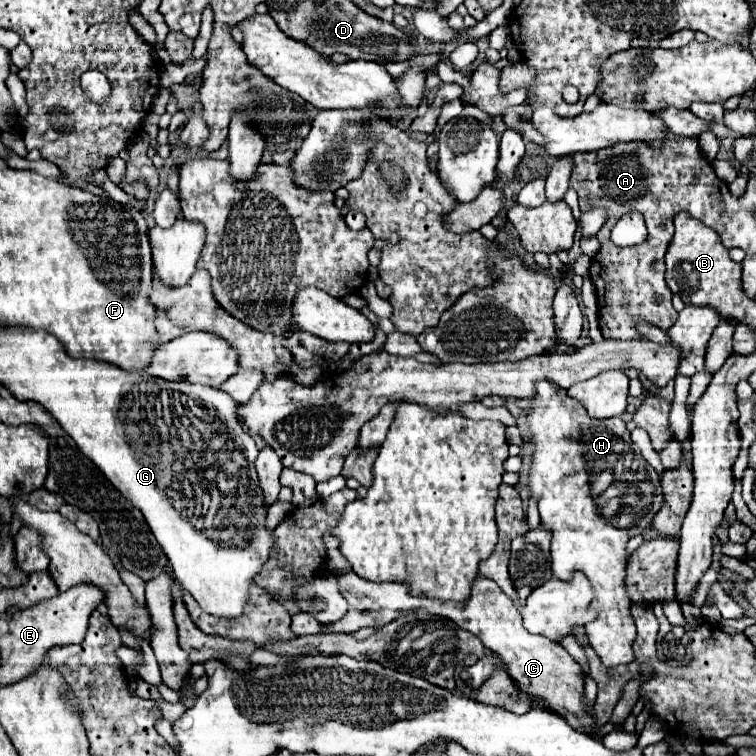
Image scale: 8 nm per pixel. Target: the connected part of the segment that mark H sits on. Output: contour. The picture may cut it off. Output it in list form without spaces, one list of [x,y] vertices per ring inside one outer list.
[[[542,381],[536,385],[536,395],[530,399],[526,419],[530,431],[528,443],[532,447],[526,487],[530,497],[538,499],[542,525],[552,533],[552,573],[564,581],[572,577],[572,571],[582,571],[588,577],[594,589],[594,601],[590,605],[596,611],[596,619],[586,625],[588,643],[596,649],[606,667],[630,663],[630,659],[634,661],[632,643],[636,637],[636,627],[630,615],[630,597],[624,589],[624,567],[628,559],[626,543],[634,535],[634,529],[642,531],[648,527],[654,513],[662,507],[658,473],[630,441],[630,431],[620,417],[602,421],[590,419],[584,407],[552,381]]]

